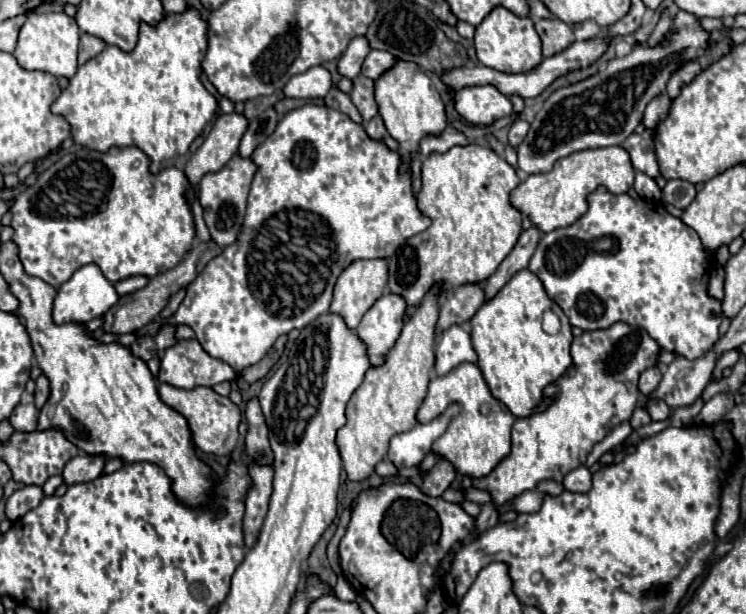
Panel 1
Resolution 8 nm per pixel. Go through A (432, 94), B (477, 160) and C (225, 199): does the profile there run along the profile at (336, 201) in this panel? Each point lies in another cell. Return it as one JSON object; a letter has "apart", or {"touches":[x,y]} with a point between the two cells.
{"A":{"touches":[401,161]},"B":{"touches":[419,232]},"C":{"touches":[247,202]}}

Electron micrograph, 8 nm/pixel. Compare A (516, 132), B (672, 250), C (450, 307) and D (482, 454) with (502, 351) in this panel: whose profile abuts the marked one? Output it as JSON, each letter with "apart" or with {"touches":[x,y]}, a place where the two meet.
{"A":"apart","B":{"touches":[549,296]},"C":{"touches":[476,311]},"D":{"touches":[492,393]}}

